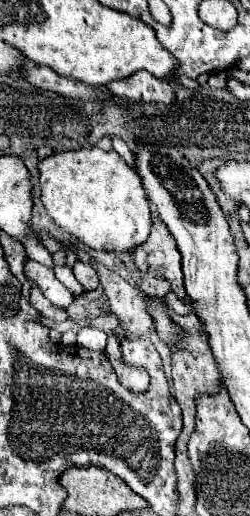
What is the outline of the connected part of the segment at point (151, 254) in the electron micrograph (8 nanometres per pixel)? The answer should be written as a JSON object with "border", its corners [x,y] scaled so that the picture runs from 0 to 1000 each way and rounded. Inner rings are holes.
{"border":[[[632,419],[608,422],[608,450],[592,465],[528,484],[528,504],[560,527],[616,539],[664,539],[688,550],[688,562],[720,578],[736,574],[728,512],[720,512],[712,481],[664,434],[648,434]]]}

